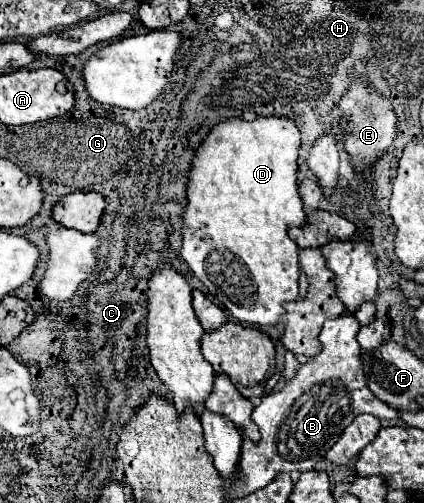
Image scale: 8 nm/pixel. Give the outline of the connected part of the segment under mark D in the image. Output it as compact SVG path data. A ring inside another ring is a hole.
M258 116L252 122L232 118L212 128L192 162L182 258L206 286L208 298L218 300L218 306L244 326L248 326L248 316L280 316L282 320L282 304L298 298L298 246L288 236L292 226L308 226L308 214L298 192L298 150L300 132L288 118Z

